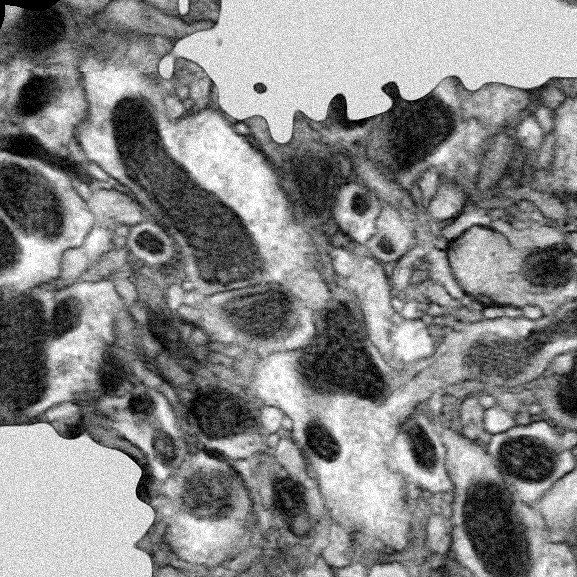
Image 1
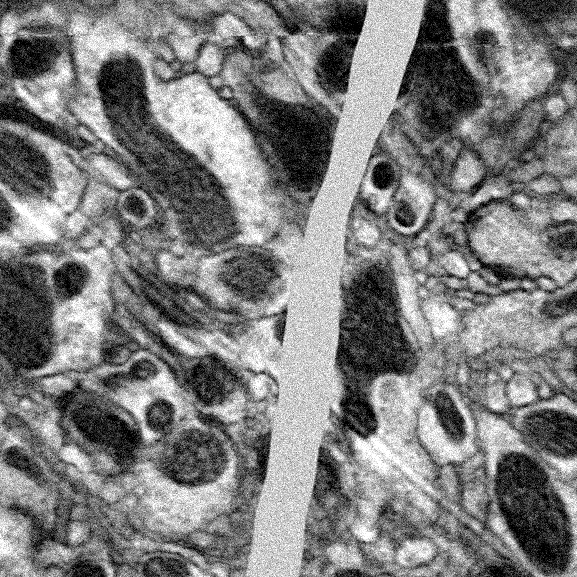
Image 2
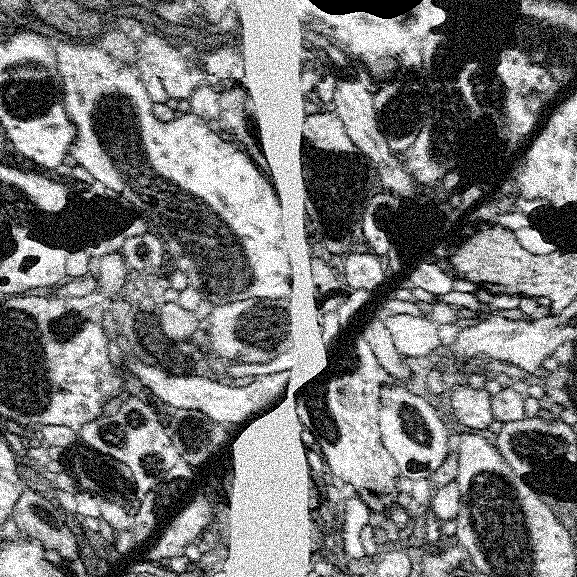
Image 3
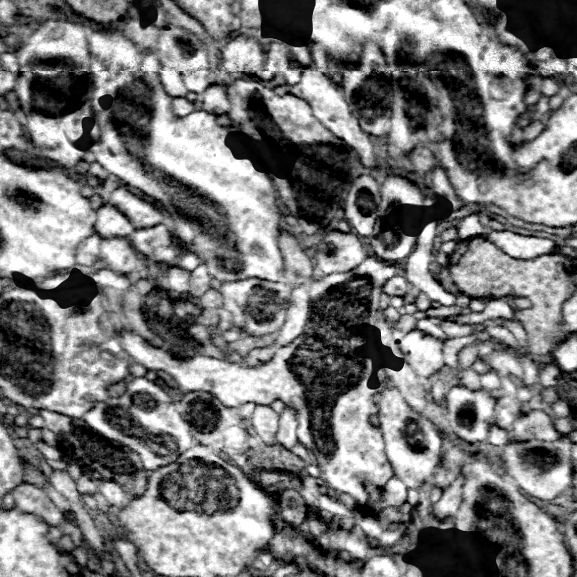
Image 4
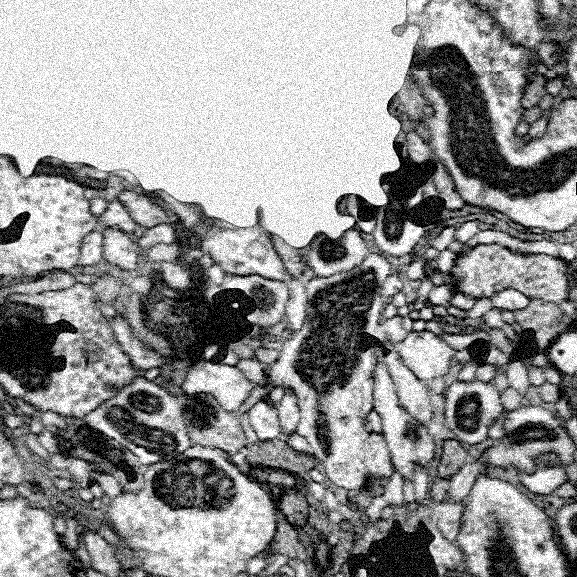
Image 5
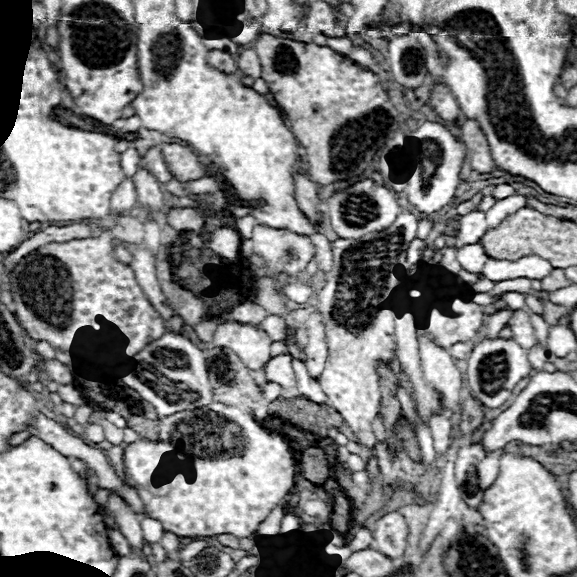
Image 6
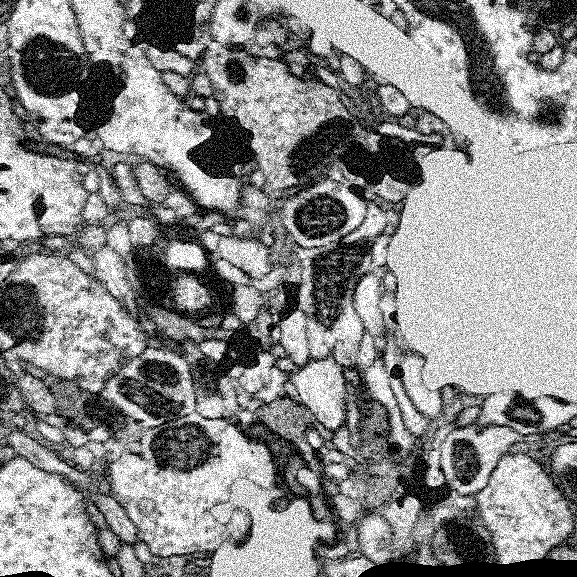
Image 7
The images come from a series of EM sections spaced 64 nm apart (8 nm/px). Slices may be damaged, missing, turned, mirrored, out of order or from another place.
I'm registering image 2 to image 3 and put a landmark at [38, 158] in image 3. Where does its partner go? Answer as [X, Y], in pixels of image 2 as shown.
[44, 117]

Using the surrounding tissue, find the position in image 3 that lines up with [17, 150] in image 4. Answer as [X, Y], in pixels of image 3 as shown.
[0, 155]

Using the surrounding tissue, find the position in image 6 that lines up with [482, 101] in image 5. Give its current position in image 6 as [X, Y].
[517, 67]

